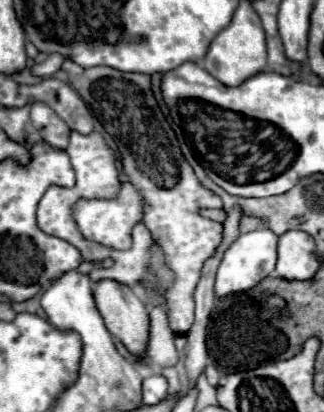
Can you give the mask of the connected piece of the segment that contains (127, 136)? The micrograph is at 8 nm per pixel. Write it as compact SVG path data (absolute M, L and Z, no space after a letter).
M65 61L63 71L67 71L73 89L77 89L83 101L91 105L95 117L103 123L105 131L115 139L117 149L121 153L123 171L147 201L145 215L141 221L151 231L155 243L163 249L169 267L177 275L173 287L165 295L167 299L165 309L171 327L177 333L185 335L193 325L193 309L195 309L193 291L199 281L201 267L215 253L217 245L221 243L221 231L223 231L221 223L201 217L199 209L219 207L221 201L213 191L205 189L197 181L191 165L183 159L175 133L167 125L151 93L149 75L121 73L109 67L85 69L73 61Z

